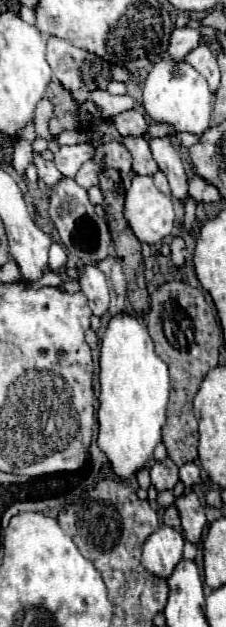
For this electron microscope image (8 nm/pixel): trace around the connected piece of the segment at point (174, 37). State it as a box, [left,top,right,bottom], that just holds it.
[169,27,201,61]

